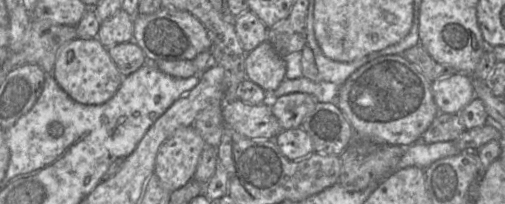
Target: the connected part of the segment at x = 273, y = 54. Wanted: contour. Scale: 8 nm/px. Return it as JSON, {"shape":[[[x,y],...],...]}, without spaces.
{"shape":[[[265,41],[245,58],[246,78],[259,85],[267,94],[273,93],[286,78],[286,61]]]}

